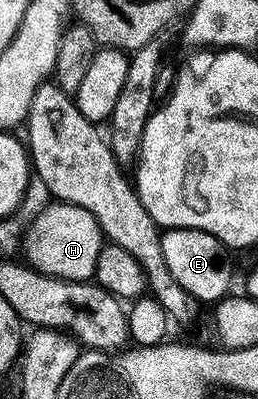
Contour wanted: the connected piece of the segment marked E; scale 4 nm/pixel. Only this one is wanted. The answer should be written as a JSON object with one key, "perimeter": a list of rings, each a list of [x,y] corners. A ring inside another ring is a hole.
{"perimeter":[[[169,227],[161,234],[162,257],[166,257],[166,269],[174,273],[174,281],[186,289],[201,304],[215,305],[229,294],[232,287],[232,259],[229,248],[218,237],[198,229]]]}

